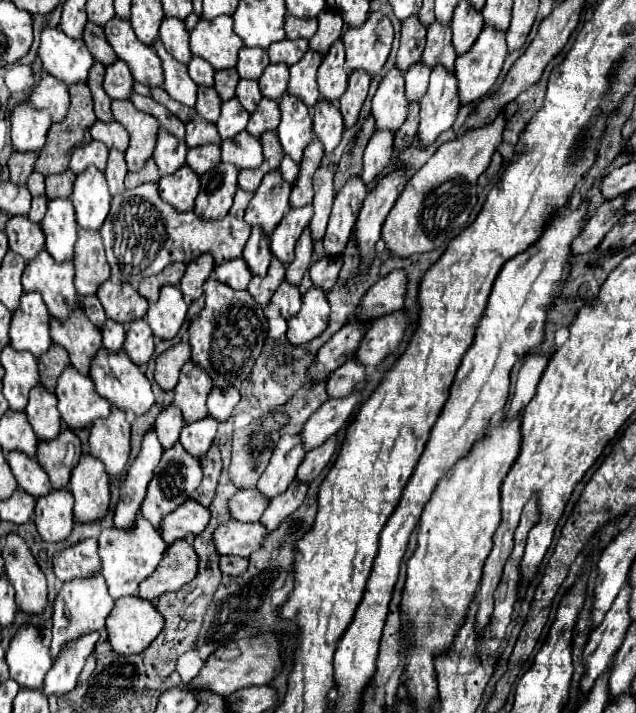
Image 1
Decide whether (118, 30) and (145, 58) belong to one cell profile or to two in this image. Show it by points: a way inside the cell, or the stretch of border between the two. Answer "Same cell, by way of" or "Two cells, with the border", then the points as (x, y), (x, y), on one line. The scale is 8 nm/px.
Same cell, by way of (127, 53)

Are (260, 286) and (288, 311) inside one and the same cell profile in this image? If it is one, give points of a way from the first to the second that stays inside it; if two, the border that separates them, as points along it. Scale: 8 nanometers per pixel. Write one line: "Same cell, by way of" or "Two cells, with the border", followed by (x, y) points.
Two cells, with the border (271, 302), (271, 299), (273, 298), (275, 291), (278, 291), (279, 285), (281, 285), (281, 283), (286, 278)

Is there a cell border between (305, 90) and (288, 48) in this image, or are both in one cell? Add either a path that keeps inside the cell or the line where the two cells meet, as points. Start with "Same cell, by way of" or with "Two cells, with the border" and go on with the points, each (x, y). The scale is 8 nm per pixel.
Two cells, with the border (289, 66), (293, 65), (293, 63), (298, 63), (303, 58), (303, 55), (305, 55), (305, 53), (307, 53), (307, 51), (310, 48)

